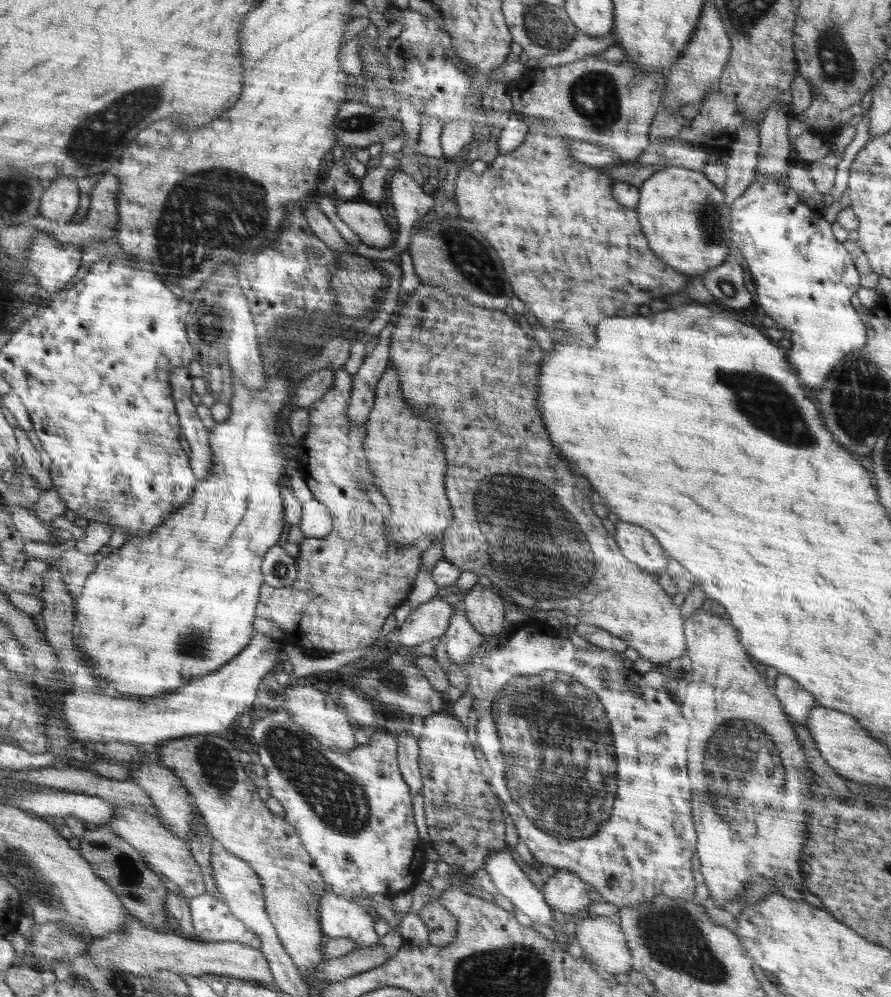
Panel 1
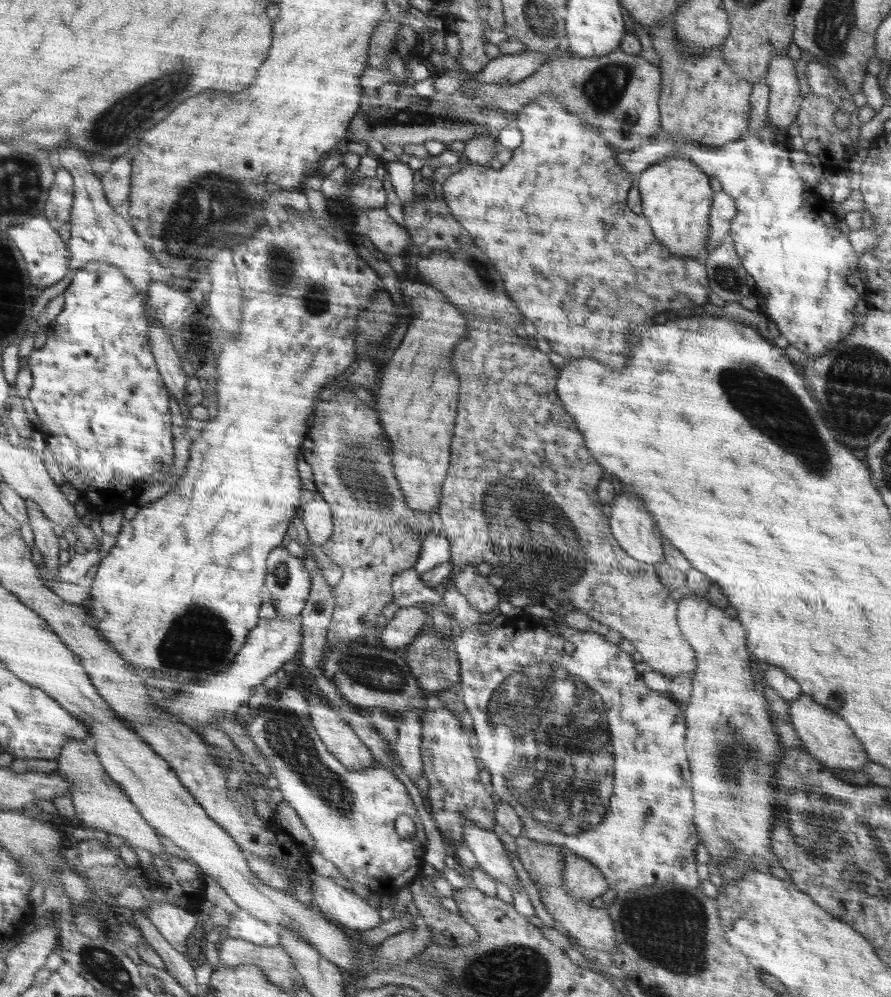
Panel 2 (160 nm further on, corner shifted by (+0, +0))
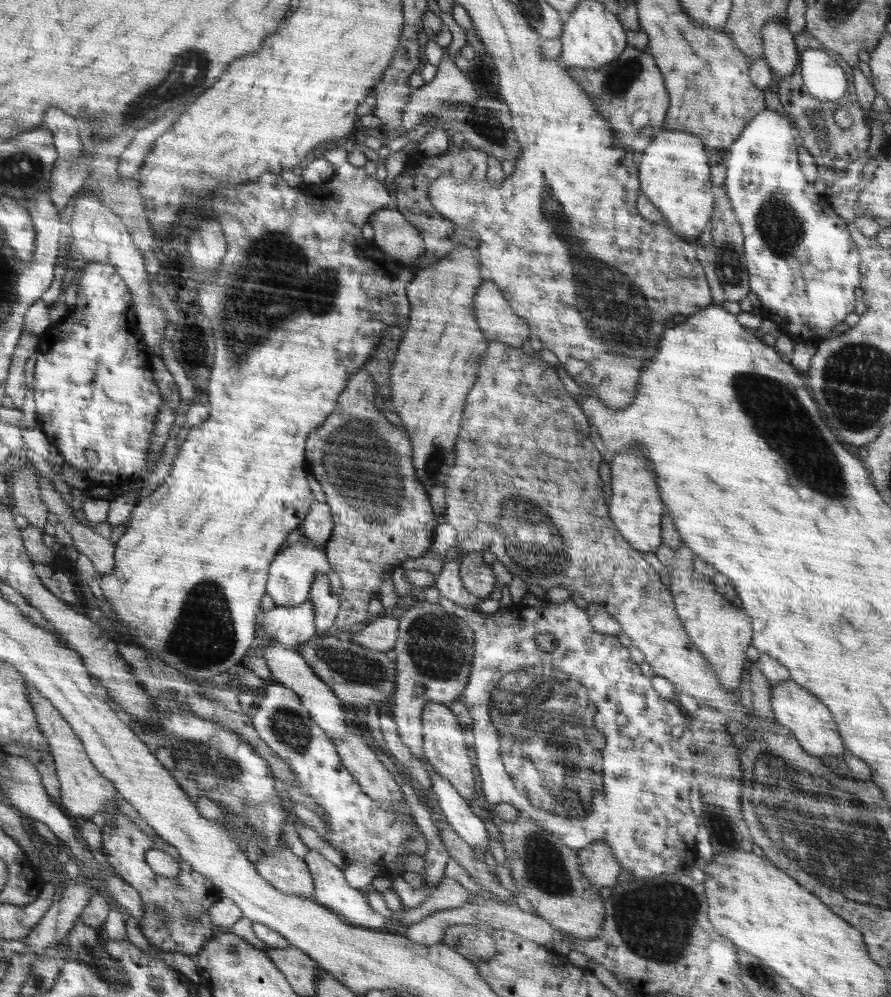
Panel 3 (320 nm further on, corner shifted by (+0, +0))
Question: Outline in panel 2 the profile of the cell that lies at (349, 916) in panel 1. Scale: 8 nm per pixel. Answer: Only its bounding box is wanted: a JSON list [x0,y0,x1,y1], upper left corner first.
[312,875,380,934]

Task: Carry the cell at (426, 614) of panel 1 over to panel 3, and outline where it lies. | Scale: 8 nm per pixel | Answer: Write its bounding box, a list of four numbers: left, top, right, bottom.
[350,613,398,652]

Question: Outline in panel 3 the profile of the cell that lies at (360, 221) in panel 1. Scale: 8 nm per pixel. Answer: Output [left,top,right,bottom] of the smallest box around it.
[368,206,425,265]

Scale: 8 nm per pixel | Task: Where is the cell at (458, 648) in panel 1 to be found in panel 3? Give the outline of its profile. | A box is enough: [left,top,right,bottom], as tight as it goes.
[435,560,480,612]

